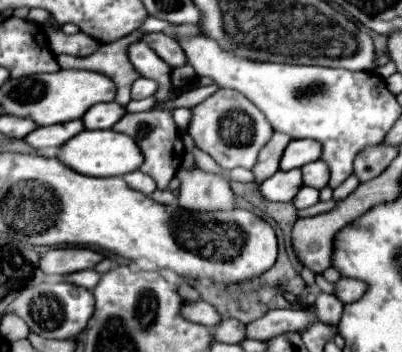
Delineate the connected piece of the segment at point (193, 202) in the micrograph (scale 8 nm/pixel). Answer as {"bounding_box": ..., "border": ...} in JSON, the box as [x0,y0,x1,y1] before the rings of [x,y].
{"bounding_box":[177,166,233,210],"border":[[[181,166],[177,172],[179,186],[179,206],[187,210],[229,210],[233,208],[233,192],[229,180],[221,174],[211,174],[201,168]]]}

